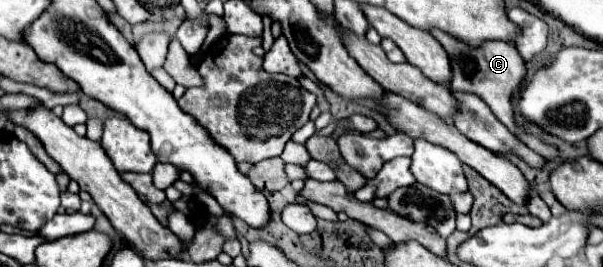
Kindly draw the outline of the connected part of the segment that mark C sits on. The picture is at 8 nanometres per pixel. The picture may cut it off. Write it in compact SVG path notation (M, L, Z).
M431 29L431 35L441 43L441 47L447 51L451 61L451 85L453 89L465 89L469 93L477 93L495 113L495 117L511 131L515 133L527 147L531 147L535 153L543 157L555 157L557 151L551 145L541 143L537 137L531 137L513 123L513 105L509 101L511 93L519 89L523 77L525 77L525 63L521 61L521 55L517 53L515 45L509 41L485 41L479 47L471 47L449 33L443 33L441 29Z

